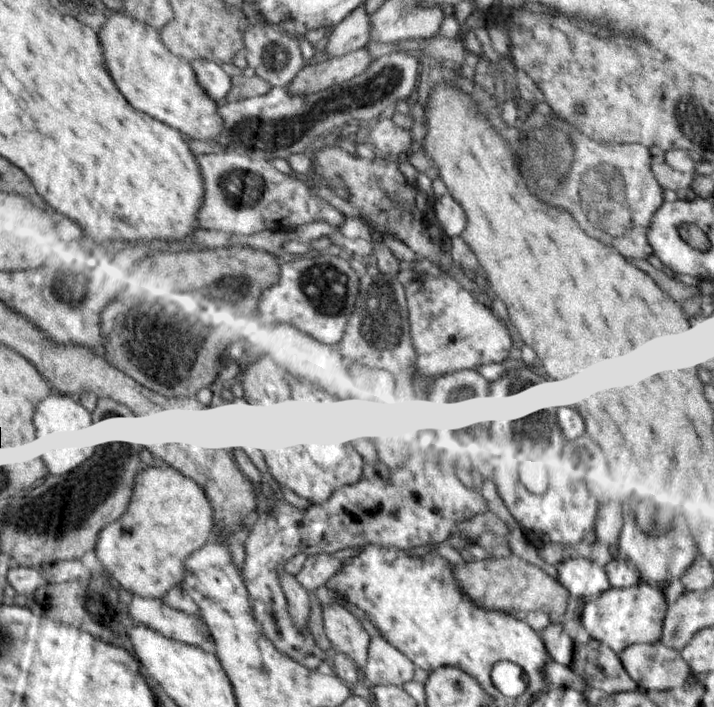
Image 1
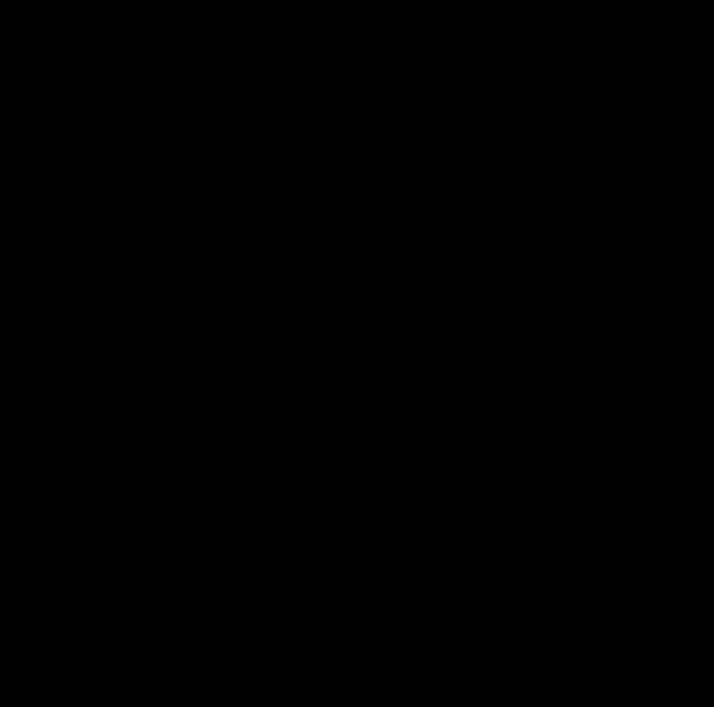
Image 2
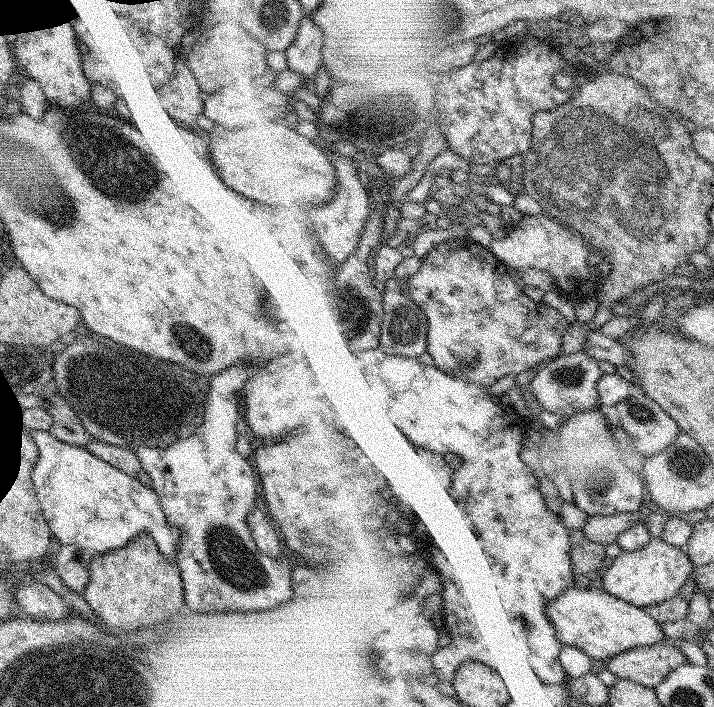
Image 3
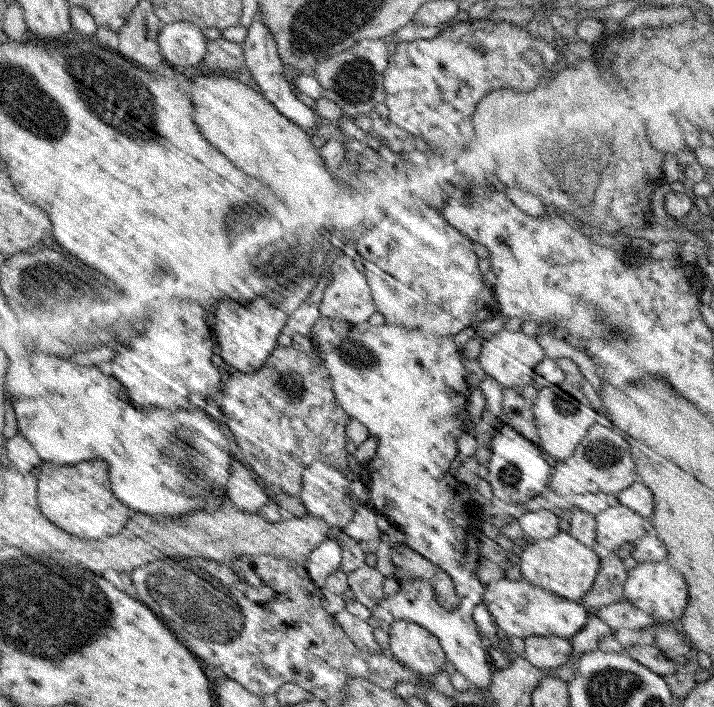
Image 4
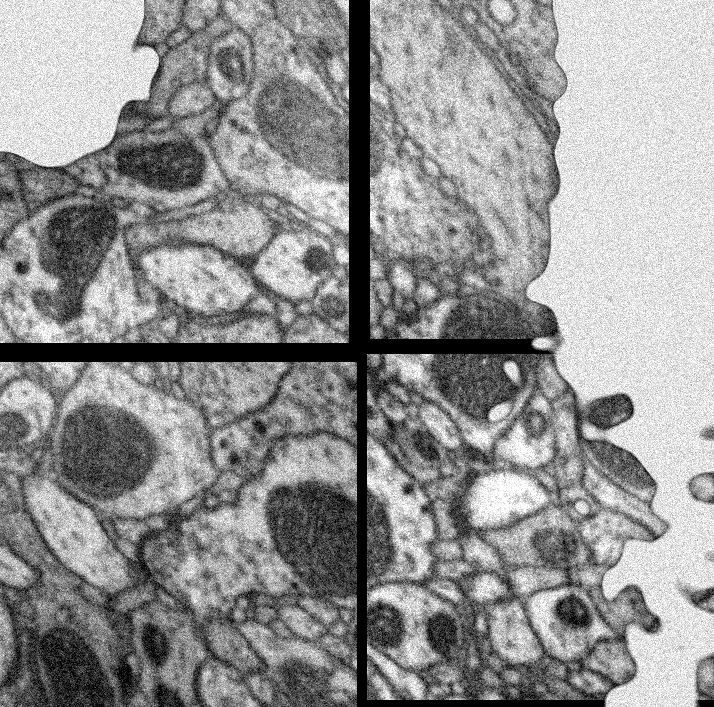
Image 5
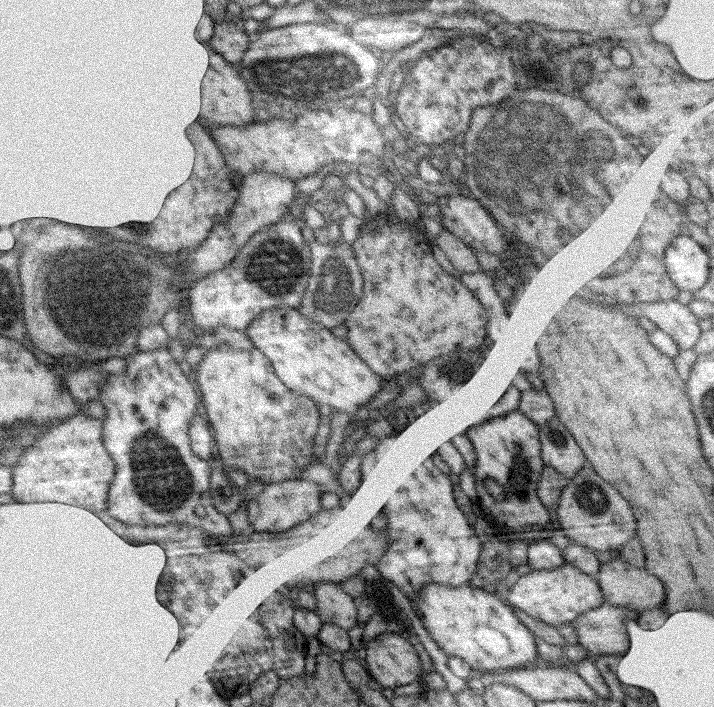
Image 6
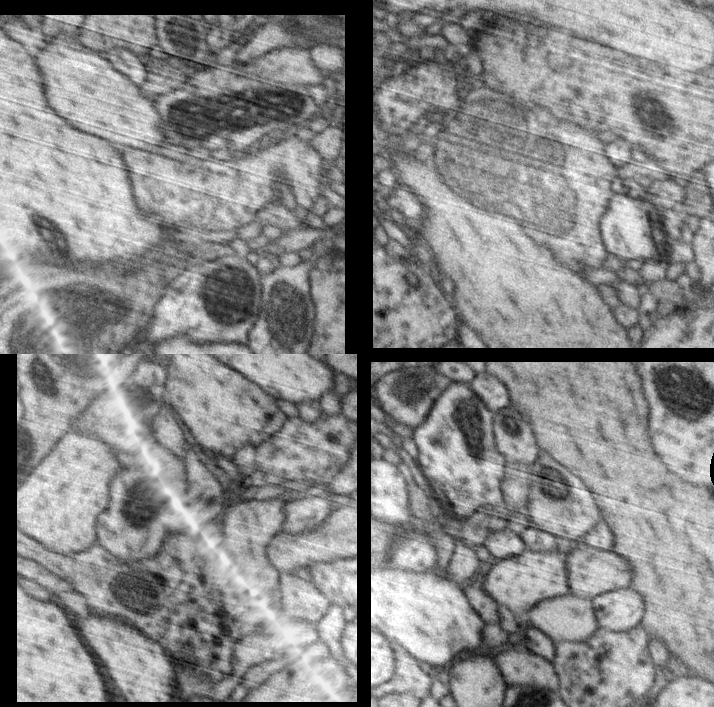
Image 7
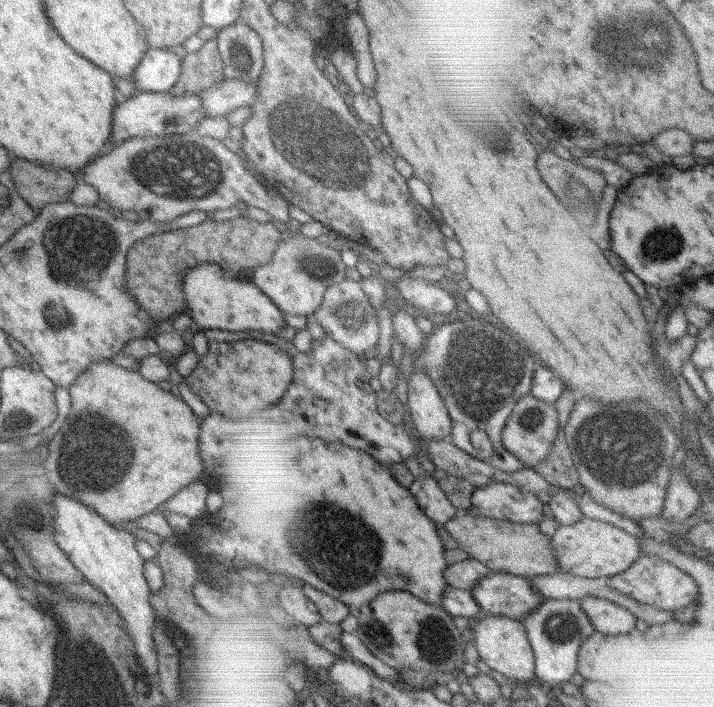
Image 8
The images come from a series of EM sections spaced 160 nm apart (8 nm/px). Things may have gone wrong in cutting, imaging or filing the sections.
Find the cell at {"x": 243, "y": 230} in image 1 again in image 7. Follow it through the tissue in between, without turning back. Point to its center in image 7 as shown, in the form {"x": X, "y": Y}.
{"x": 214, "y": 196}

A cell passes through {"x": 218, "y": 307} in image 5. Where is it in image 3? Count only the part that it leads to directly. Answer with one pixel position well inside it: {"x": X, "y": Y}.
{"x": 519, "y": 560}

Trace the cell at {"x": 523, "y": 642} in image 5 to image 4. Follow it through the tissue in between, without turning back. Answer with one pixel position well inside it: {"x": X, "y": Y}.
{"x": 551, "y": 701}

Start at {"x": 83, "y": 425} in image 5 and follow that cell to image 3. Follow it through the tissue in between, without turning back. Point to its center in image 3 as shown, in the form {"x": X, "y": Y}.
{"x": 132, "y": 588}

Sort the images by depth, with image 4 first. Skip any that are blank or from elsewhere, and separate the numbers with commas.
4, 3, 6, 7, 1, 8, 5

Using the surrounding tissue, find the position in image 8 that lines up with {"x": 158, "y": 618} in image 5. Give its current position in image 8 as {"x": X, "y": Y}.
{"x": 159, "y": 610}

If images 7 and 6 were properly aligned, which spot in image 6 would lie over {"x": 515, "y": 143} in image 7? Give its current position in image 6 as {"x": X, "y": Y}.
{"x": 557, "y": 154}

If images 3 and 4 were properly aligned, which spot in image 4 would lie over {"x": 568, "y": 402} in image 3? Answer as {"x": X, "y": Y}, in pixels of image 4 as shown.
{"x": 505, "y": 386}

